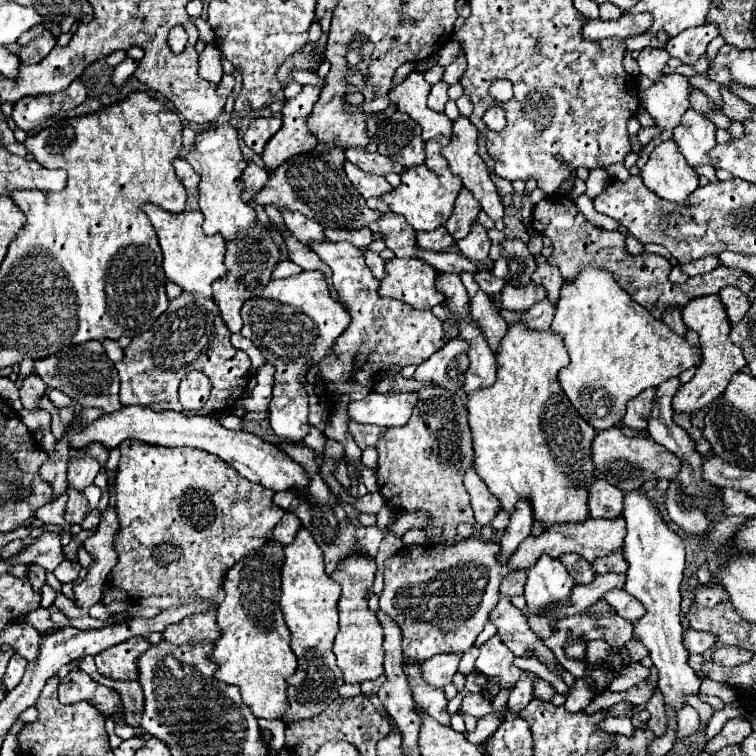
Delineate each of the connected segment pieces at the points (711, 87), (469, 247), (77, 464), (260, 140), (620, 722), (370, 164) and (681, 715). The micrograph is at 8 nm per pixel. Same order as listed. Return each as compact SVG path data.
M694 75L691 77L688 77L688 81L693 87L699 87L701 90L705 91L705 94L717 105L719 105L720 108L723 107L723 100L719 93L719 87L720 85L712 80L709 80L705 78L706 75Z
M479 223L471 227L471 233L465 239L457 241L459 251L471 261L485 261L489 255L489 245L491 241L487 237L487 231Z
M81 457L77 461L71 461L69 463L69 475L67 475L69 489L83 491L87 485L93 483L97 471L99 471L99 463L91 457Z
M259 117L259 119L255 119L249 125L249 129L243 135L243 141L255 153L261 153L263 147L265 147L265 143L281 129L281 125L283 125L283 121L277 119L277 117L267 117L267 119L265 117Z
M628 715L621 718L613 718L606 716L605 719L597 726L597 728L607 733L623 734L631 737L633 734L633 725L631 716Z
M347 149L345 151L345 157L355 165L359 167L361 171L367 171L367 173L377 173L377 175L387 175L387 173L403 173L403 167L399 163L393 163L391 159L385 159L383 155L379 153L371 153L367 149Z
M685 705L677 711L677 725L679 725L679 731L677 731L677 737L687 737L691 733L695 733L699 729L699 715L697 715L697 709L693 709L691 705Z

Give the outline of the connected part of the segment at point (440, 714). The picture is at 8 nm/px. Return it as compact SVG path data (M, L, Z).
M405 665L405 673L409 675L409 685L413 687L413 699L421 713L437 719L439 723L447 725L449 723L449 713L447 713L447 699L441 689L425 685L421 679L421 667L419 665Z

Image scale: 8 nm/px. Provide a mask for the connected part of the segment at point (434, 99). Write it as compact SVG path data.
M439 81L437 85L433 85L433 89L431 89L431 93L429 93L429 99L427 99L427 105L429 105L433 111L445 111L445 103L449 101L447 89L449 89L449 85L447 85L445 81Z

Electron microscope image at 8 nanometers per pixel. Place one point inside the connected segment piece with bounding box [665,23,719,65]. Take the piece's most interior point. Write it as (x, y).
(690, 45)

